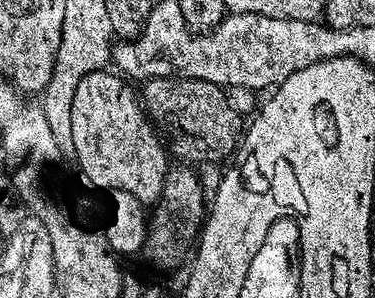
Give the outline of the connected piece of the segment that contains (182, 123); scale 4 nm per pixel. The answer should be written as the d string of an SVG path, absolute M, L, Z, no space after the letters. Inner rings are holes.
M147 79L140 87L140 102L151 123L160 128L171 156L179 155L179 160L192 165L198 163L214 163L217 159L229 160L244 134L244 119L237 109L230 104L230 96L223 88L212 81L199 79Z

